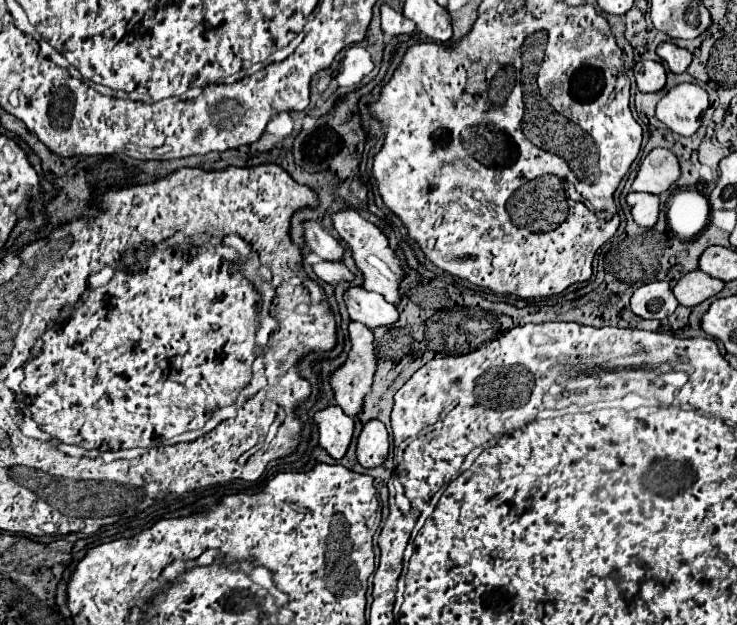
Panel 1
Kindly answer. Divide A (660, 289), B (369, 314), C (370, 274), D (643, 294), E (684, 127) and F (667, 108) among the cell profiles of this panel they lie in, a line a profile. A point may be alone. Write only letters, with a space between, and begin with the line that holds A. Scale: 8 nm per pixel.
A D
B
C
E F

